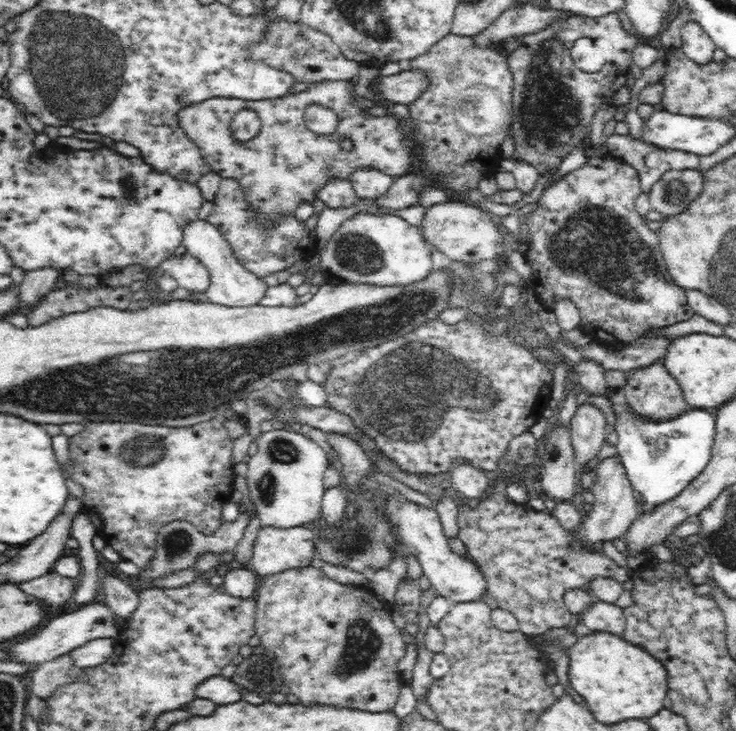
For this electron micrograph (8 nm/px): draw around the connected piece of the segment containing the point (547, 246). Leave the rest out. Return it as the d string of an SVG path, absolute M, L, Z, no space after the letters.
M610 155L606 156L606 158L590 158L590 160L586 162L584 168L566 174L558 184L554 184L554 186L548 188L548 190L543 190L543 193L538 199L538 208L536 208L532 214L526 216L526 224L528 224L529 232L528 238L530 241L528 243L528 250L526 254L524 254L531 268L528 284L530 289L535 292L536 301L541 308L552 310L555 302L570 300L580 311L582 326L588 326L588 324L590 324L590 326L594 328L594 331L598 332L602 338L607 336L609 338L614 338L615 340L621 340L621 342L634 341L650 329L670 326L670 324L684 322L684 320L692 318L692 315L694 315L695 312L688 304L685 290L679 288L675 282L672 281L670 273L668 273L665 260L660 252L657 231L650 229L650 227L648 227L649 220L636 210L636 198L638 198L638 195L642 192L639 175L635 171L635 168L632 168L631 165L627 165L626 163L620 164L618 160L610 158Z

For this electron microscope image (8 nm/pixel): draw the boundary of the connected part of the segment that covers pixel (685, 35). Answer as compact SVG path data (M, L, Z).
M688 20L681 29L682 45L680 46L684 55L693 60L695 64L704 65L712 61L717 47L714 42L704 33L698 23Z

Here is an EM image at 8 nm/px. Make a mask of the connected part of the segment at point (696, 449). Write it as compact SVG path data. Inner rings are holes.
M614 390L608 400L615 416L617 456L635 494L642 495L639 498L641 513L647 514L660 504L669 503L678 497L707 467L715 437L716 413L690 408L675 419L647 420L630 412L627 398L618 390Z

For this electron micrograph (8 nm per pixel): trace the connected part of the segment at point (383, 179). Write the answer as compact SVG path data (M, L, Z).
M356 169L348 178L358 198L372 200L388 192L396 178L379 169Z

